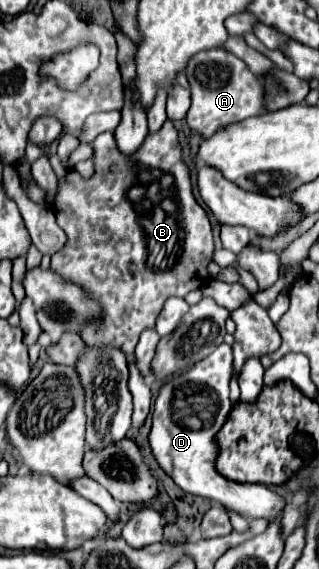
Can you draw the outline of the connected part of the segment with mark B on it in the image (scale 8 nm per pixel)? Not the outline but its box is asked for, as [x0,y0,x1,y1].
[50,120,214,358]

